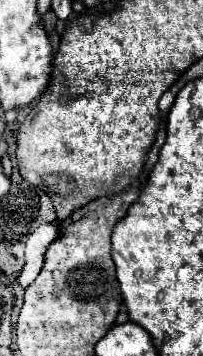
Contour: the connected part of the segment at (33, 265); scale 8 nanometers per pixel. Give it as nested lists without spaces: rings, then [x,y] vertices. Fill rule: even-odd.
[[[51,223],[41,225],[39,229],[35,229],[29,235],[27,245],[25,245],[25,267],[19,275],[19,281],[21,281],[23,287],[33,283],[35,277],[39,275],[39,271],[43,267],[43,261],[45,261],[47,247],[57,239],[57,235],[59,235],[59,231]]]

